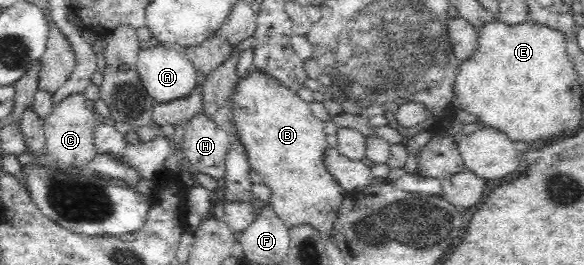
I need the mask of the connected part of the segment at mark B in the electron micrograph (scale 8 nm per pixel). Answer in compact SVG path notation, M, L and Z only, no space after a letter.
M249 73L240 79L228 103L234 114L234 124L240 131L242 143L246 145L250 166L262 177L263 184L270 189L270 198L266 201L269 209L289 231L292 228L307 226L315 230L325 242L333 240L338 212L348 192L340 186L324 164L324 154L329 148L327 134L324 132L324 121L314 117L310 111L311 104L307 104L297 94L258 73Z

